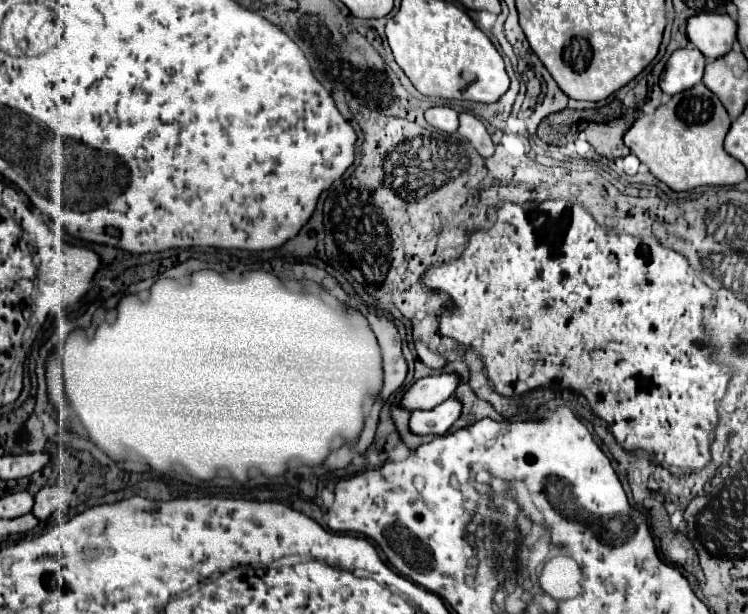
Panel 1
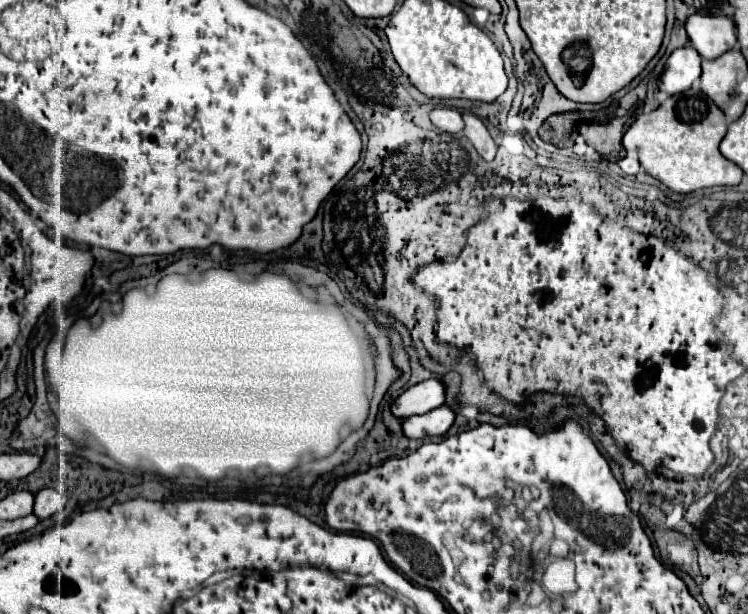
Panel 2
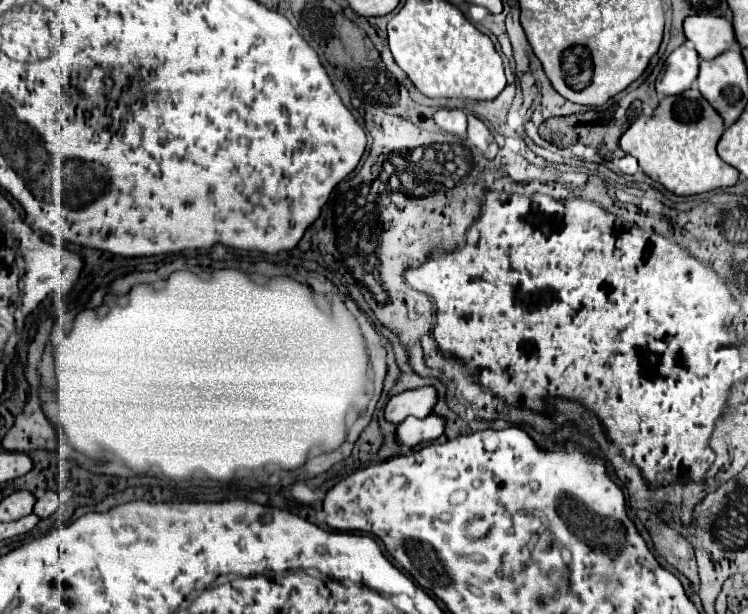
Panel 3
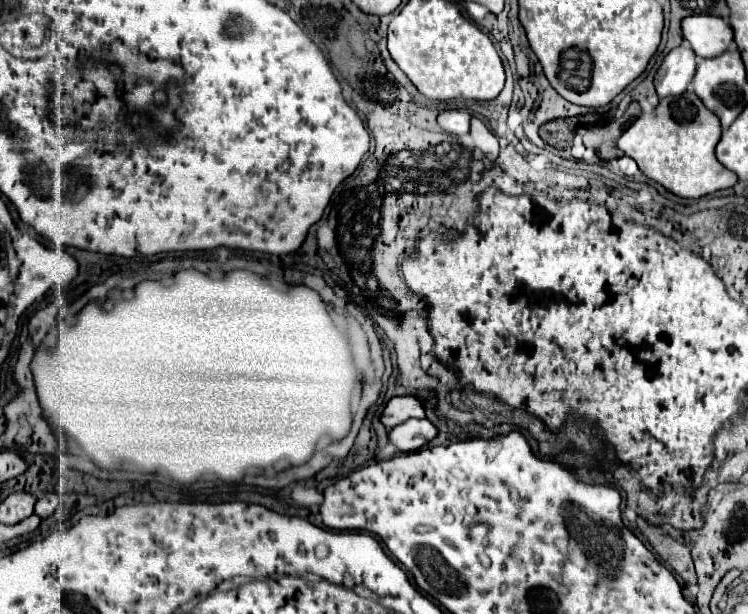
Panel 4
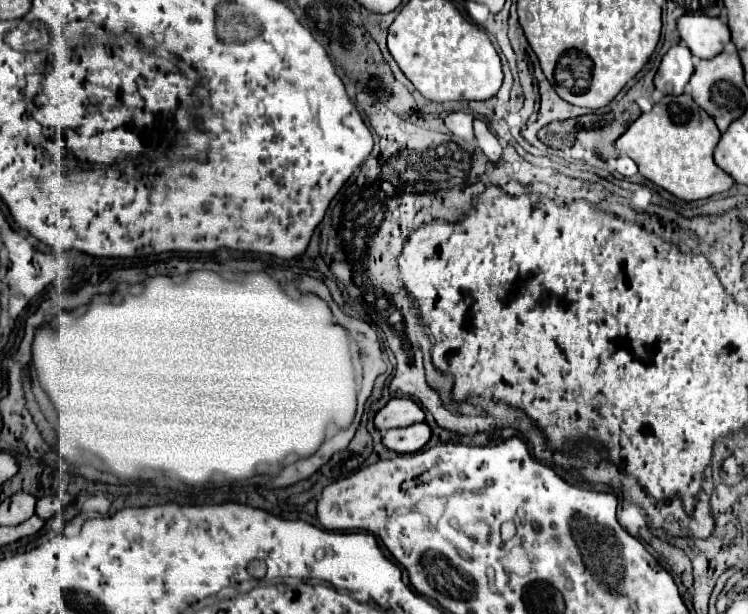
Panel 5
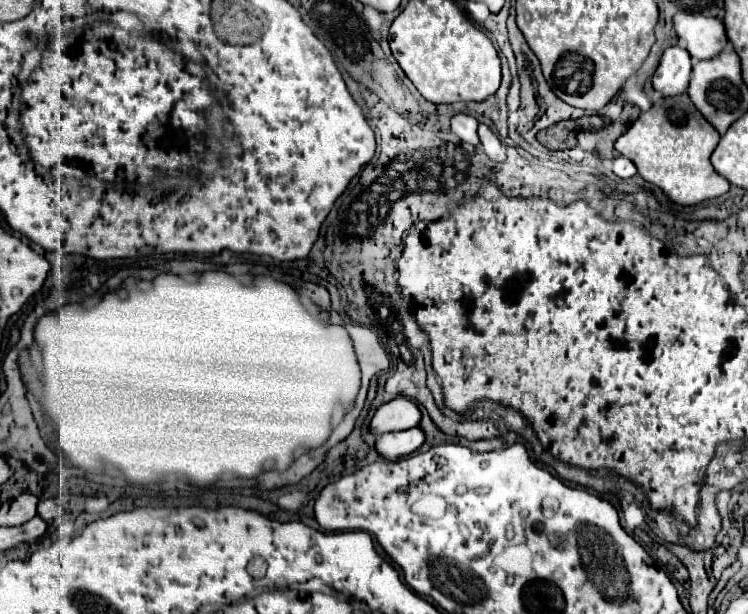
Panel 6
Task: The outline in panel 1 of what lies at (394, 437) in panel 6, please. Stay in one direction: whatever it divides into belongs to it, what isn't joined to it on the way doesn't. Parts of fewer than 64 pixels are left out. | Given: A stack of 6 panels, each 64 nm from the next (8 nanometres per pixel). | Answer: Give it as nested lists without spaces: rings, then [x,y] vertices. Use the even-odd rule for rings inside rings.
[[[448,398],[442,404],[438,404],[432,410],[418,410],[412,412],[408,428],[412,434],[418,436],[442,436],[448,432],[448,428],[458,420],[460,416],[460,402],[456,398]]]

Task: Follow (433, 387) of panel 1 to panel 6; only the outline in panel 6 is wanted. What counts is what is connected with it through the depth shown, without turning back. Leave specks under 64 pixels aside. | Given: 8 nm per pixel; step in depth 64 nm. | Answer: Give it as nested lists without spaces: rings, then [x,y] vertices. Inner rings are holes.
[[[398,396],[398,398],[382,404],[374,412],[372,422],[370,422],[370,432],[374,436],[380,436],[384,432],[398,432],[398,430],[414,428],[414,426],[418,426],[418,422],[420,422],[418,406],[412,400]]]

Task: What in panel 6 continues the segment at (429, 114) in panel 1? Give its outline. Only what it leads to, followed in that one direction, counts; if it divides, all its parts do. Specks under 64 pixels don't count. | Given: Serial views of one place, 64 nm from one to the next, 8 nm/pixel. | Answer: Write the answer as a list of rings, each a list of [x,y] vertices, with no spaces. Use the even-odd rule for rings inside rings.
[[[456,114],[452,118],[452,132],[458,134],[462,140],[478,146],[480,138],[478,138],[478,120],[474,116],[468,114]]]

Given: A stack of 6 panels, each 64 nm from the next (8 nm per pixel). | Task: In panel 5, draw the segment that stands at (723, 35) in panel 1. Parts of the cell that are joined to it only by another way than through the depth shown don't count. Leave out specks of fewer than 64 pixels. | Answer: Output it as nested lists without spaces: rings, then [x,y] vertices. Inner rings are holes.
[[[684,14],[676,20],[680,42],[690,48],[696,58],[718,56],[730,42],[730,30],[720,18]]]

